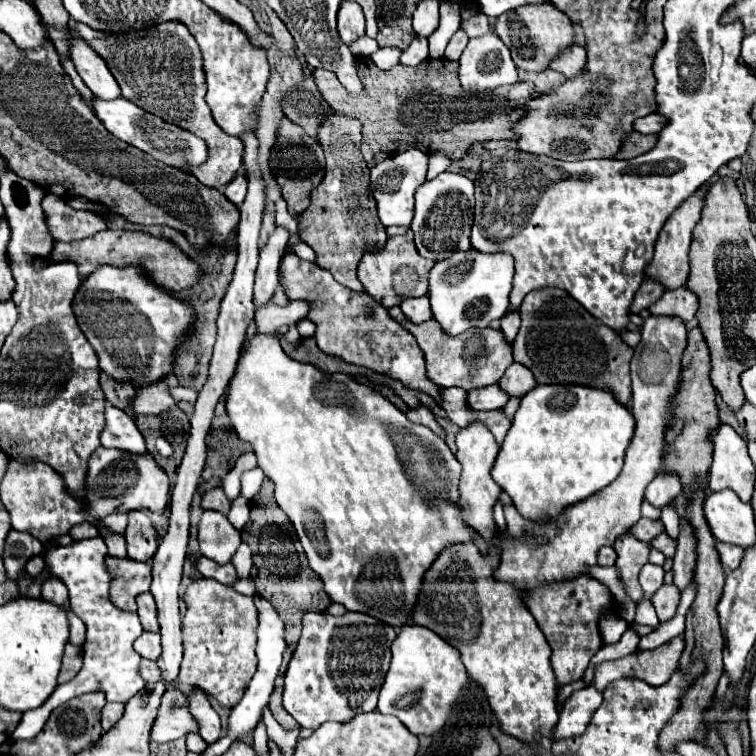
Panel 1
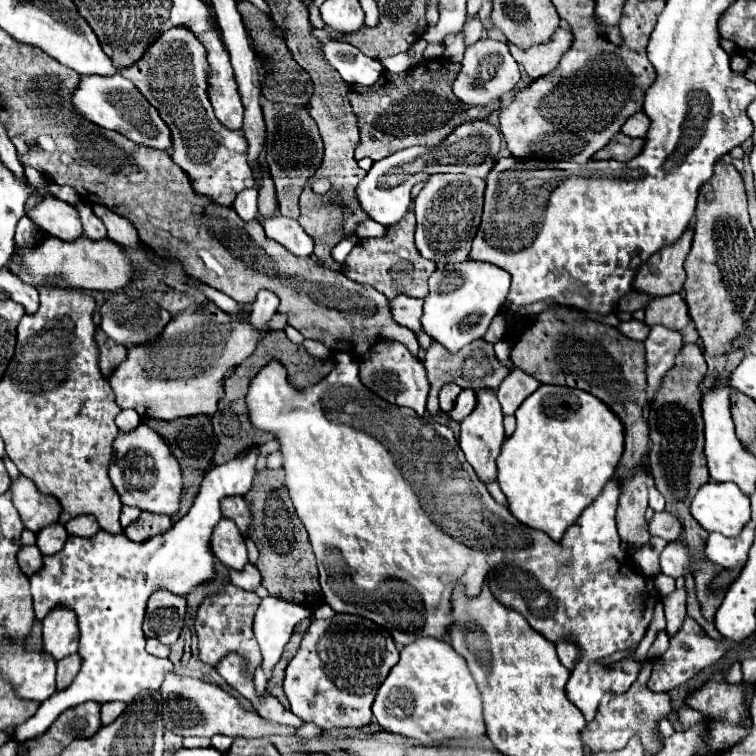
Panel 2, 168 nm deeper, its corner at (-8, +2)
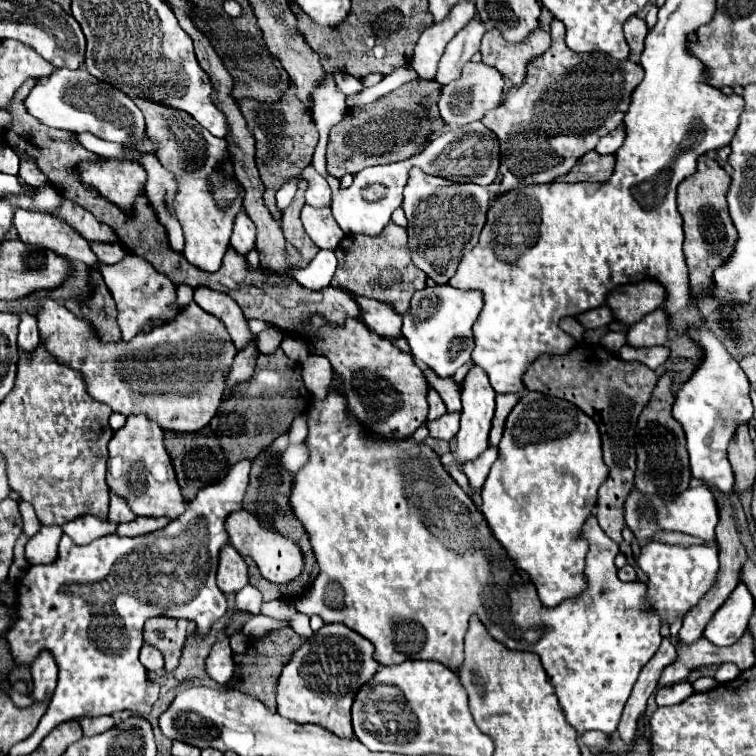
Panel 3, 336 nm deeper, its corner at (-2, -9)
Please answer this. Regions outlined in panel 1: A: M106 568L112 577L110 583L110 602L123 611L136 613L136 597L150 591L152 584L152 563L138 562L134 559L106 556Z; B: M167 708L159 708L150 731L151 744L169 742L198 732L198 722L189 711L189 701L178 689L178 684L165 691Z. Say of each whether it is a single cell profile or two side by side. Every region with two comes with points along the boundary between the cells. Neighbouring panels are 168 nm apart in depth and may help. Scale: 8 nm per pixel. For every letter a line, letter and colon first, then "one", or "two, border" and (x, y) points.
A: one
B: one

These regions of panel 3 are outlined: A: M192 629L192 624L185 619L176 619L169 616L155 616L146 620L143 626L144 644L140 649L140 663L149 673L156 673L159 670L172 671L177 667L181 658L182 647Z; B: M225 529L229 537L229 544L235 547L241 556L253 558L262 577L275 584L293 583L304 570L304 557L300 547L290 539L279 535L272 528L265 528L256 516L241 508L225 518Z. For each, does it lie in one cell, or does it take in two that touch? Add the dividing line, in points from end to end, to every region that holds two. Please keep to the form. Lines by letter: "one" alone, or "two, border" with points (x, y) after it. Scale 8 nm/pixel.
A: two, border (144, 644), (151, 644), (162, 655), (164, 668)
B: one

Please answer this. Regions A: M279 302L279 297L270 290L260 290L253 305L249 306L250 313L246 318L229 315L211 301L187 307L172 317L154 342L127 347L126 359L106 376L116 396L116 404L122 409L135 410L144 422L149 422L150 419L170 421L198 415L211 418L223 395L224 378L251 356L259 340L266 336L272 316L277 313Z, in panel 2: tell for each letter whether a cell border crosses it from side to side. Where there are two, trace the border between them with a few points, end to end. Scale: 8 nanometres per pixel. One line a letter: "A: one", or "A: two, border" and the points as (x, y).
A: two, border (244, 318), (259, 331), (266, 332)

